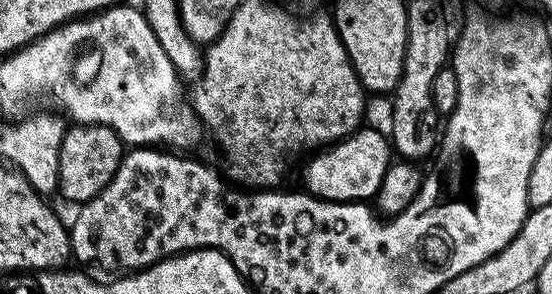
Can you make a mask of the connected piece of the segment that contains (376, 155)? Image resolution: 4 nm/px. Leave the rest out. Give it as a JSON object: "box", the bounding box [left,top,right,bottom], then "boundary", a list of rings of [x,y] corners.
{"box":[302,128,388,203],"boundary":[[[359,128],[351,133],[349,137],[343,137],[342,140],[335,141],[333,145],[323,148],[311,156],[314,158],[307,163],[306,170],[302,173],[302,181],[306,184],[303,185],[305,192],[312,197],[319,197],[321,201],[353,201],[355,203],[366,203],[379,196],[382,175],[388,165],[388,160],[386,161],[388,145],[384,137],[384,142],[382,142],[382,137],[376,130],[366,128]]]}

